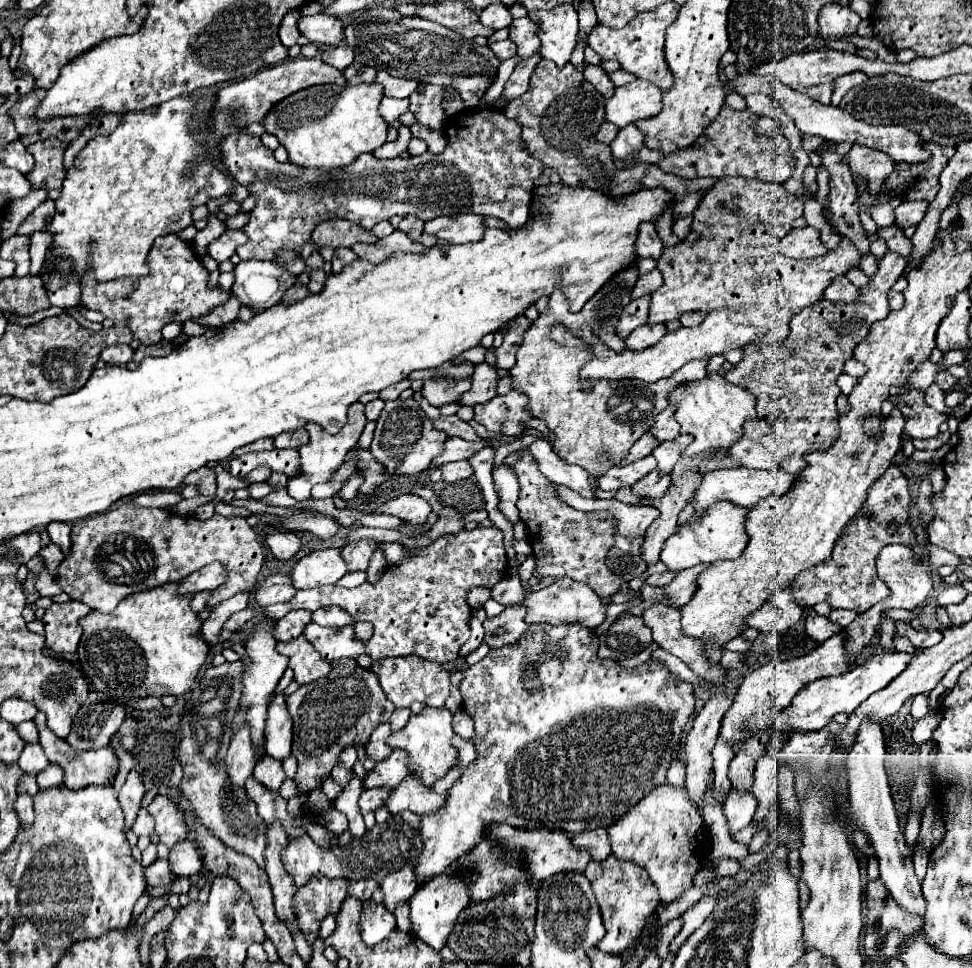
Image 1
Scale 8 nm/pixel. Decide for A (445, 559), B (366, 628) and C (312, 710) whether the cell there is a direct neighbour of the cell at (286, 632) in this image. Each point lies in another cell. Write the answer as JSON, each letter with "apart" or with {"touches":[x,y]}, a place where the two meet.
{"A":{"touches":[295,609]},"B":"apart","C":"apart"}

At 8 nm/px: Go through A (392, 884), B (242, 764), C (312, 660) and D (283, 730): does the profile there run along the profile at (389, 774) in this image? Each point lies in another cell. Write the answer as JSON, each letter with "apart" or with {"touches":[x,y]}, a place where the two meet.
{"A":"apart","B":"apart","C":"apart","D":"apart"}

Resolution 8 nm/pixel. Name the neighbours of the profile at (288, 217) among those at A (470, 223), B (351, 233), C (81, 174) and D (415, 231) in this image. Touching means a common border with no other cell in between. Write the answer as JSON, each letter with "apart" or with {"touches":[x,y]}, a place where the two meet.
{"A":{"touches":[455,215]},"B":{"touches":[340,218]},"C":{"touches":[228,175]},"D":{"touches":[415,216]}}

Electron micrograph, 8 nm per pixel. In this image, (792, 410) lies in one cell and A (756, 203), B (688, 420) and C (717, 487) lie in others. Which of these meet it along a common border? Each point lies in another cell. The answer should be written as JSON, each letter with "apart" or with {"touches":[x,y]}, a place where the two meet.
{"A":{"touches":[789,326]},"B":{"touches":[746,420]},"C":{"touches":[768,469]}}

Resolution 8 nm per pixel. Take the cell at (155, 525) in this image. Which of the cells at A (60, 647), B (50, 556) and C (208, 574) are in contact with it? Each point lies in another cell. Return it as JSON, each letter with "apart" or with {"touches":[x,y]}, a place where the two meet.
{"A":{"touches":[82,602]},"B":{"touches":[58,565]},"C":{"touches":[209,563]}}

